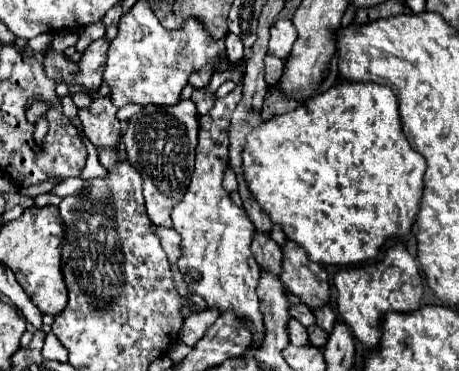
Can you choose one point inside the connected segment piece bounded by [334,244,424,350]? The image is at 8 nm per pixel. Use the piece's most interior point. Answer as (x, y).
(365, 294)

